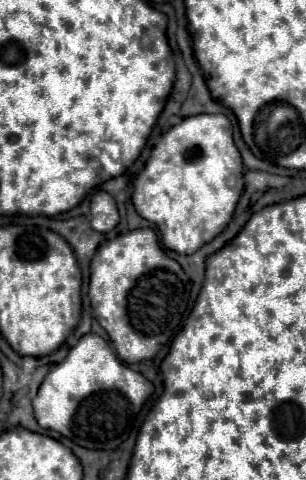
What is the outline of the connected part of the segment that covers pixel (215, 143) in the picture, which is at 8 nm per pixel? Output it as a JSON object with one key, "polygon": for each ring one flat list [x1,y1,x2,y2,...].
{"polygon":[[197,114,183,118,179,124,169,128,169,132,153,148,145,164,145,170,135,180,131,200,139,216,143,216,159,228,161,242,165,248,175,250,179,254,193,254,227,228,241,192,243,162,237,146,233,144,229,118,225,114]]}

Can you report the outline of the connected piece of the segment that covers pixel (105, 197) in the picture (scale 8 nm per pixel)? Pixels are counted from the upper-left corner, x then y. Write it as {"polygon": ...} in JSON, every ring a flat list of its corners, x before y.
{"polygon":[[99,190,91,198,91,228,97,232,111,232,119,224,117,204,111,194]]}

